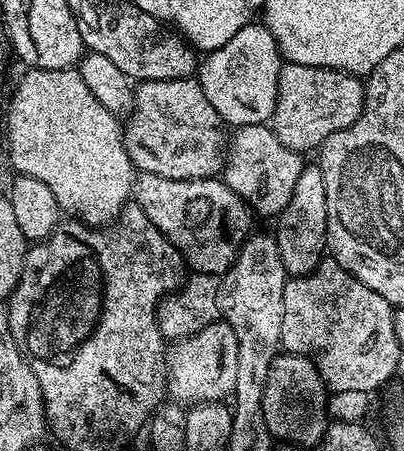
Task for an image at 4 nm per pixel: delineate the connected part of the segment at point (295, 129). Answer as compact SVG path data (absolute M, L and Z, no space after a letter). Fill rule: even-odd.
M284 62L277 85L277 105L269 126L281 145L300 153L314 152L329 133L349 129L361 117L364 101L365 83L360 76L328 67Z

